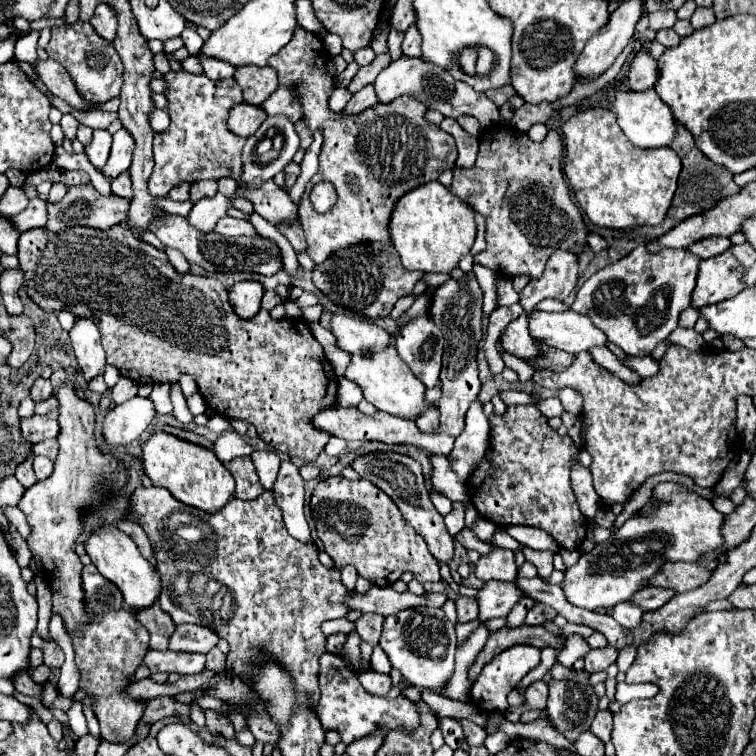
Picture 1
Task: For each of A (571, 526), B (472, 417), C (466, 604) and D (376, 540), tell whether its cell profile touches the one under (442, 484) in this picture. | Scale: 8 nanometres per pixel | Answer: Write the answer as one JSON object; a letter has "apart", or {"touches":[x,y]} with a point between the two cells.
{"A":{"touches":[467,491]},"B":{"touches":[454,470]},"C":"apart","D":"apart"}

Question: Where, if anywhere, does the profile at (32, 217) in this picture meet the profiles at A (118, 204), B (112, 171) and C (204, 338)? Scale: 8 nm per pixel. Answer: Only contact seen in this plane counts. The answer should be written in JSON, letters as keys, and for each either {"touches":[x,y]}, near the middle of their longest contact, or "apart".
{"A":{"touches":[46,213]},"B":"apart","C":{"touches":[32,228]}}

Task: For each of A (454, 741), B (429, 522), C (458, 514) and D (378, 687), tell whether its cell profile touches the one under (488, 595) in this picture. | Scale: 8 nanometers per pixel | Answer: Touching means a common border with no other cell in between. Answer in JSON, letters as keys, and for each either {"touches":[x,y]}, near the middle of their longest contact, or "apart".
{"A":"apart","B":"apart","C":"apart","D":"apart"}

